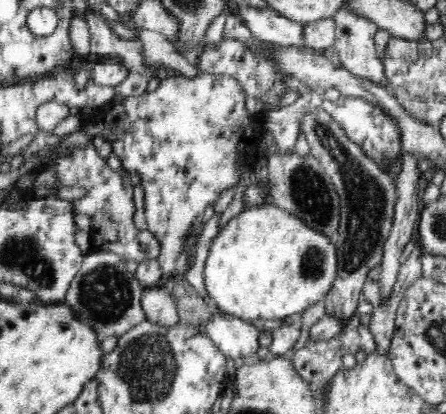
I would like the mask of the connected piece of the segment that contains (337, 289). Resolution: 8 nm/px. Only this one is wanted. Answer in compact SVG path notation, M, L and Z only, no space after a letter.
M322 107L304 117L300 129L306 137L310 154L320 160L324 171L330 176L341 207L335 238L338 271L330 291L324 297L326 311L336 316L351 316L357 308L368 272L382 261L382 248L391 232L397 202L396 183L382 173L378 162L350 140L346 130Z

